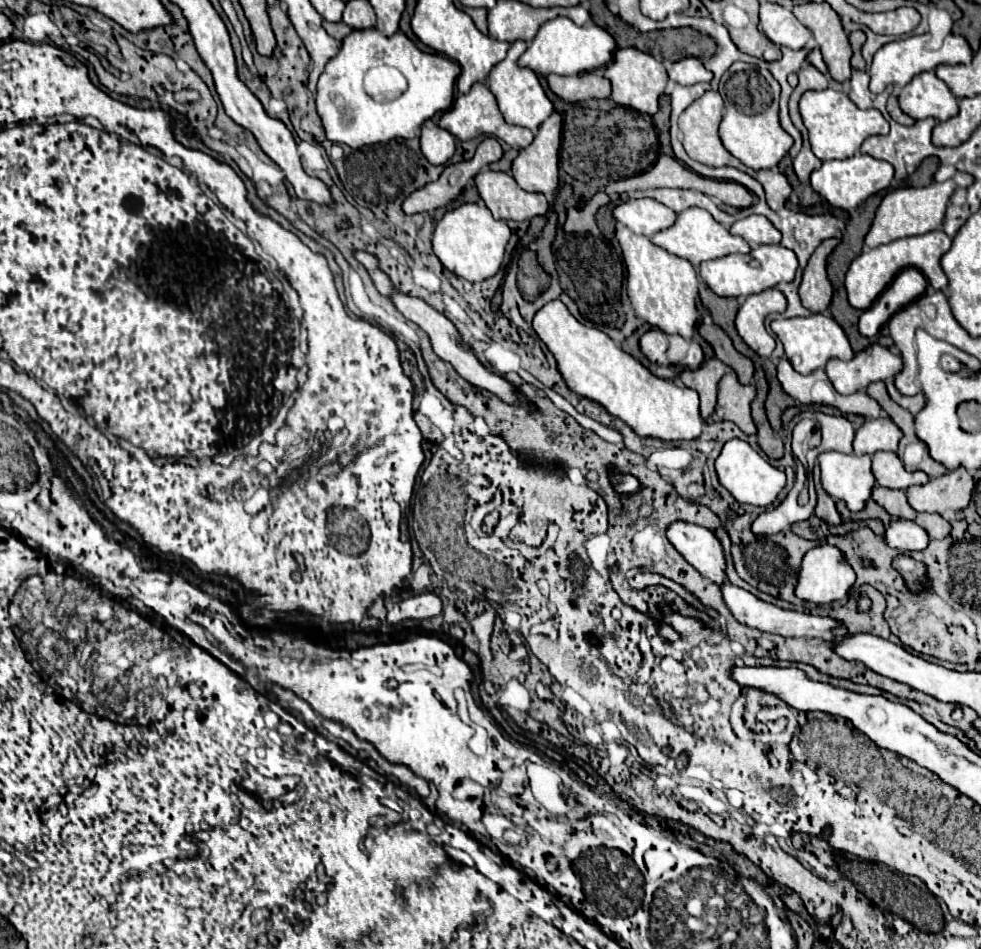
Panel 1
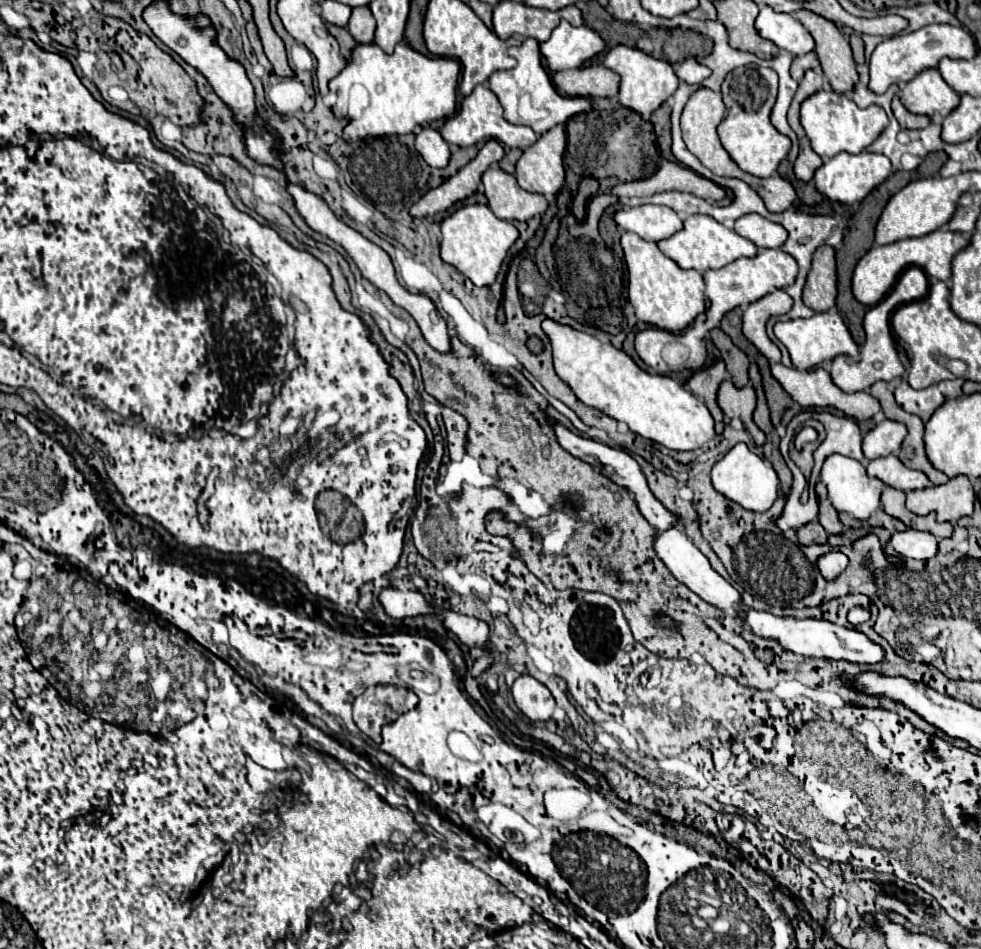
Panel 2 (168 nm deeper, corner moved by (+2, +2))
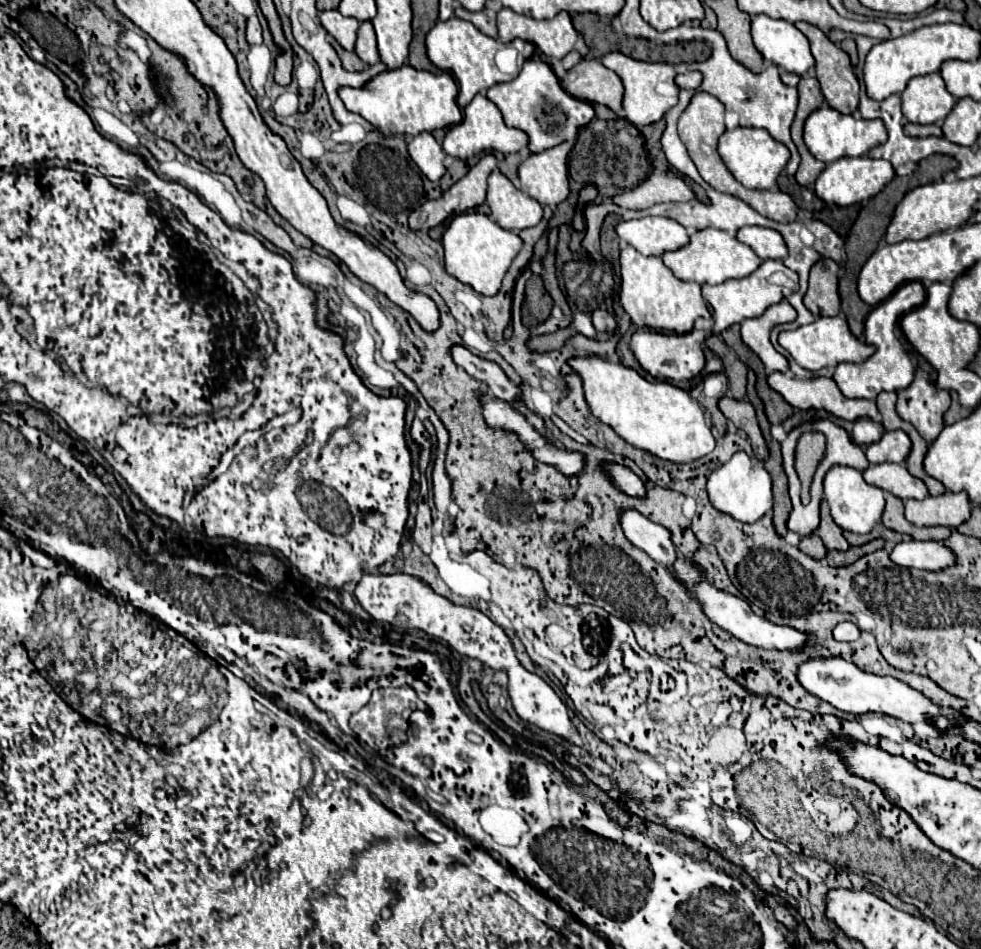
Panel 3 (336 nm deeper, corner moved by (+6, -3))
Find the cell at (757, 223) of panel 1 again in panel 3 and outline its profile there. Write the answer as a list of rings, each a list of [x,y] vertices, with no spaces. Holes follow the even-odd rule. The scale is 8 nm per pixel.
[[[741,227],[737,231],[737,239],[745,245],[749,245],[757,257],[765,259],[785,259],[787,257],[787,245],[779,231],[767,229],[767,227]]]

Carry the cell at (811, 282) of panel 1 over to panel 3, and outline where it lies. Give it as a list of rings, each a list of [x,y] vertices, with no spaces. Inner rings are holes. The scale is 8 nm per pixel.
[[[831,263],[829,271],[821,271],[819,265],[811,269],[809,275],[809,289],[803,297],[805,307],[815,315],[837,315],[839,313],[839,295],[837,295],[837,265]]]

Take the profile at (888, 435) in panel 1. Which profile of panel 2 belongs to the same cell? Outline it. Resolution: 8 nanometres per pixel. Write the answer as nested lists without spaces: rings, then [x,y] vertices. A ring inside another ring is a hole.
[[[883,420],[873,430],[869,430],[863,438],[863,454],[869,460],[889,456],[899,452],[903,438],[907,436],[907,428],[895,420]]]

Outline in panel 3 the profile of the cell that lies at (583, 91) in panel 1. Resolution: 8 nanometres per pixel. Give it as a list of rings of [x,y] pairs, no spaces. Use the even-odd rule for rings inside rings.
[[[579,61],[573,69],[565,73],[561,79],[563,89],[577,99],[607,105],[617,115],[623,117],[621,99],[623,99],[623,85],[615,71],[603,67],[599,61]]]

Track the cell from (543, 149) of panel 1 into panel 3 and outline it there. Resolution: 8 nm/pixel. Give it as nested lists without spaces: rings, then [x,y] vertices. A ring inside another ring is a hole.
[[[561,143],[547,151],[531,153],[519,165],[521,191],[525,191],[541,205],[549,206],[555,211],[559,203],[569,195],[569,181],[567,181],[569,151],[571,143]]]

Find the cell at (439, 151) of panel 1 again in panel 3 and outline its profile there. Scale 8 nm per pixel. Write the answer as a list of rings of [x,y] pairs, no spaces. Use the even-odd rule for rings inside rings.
[[[419,133],[409,143],[409,155],[417,163],[417,167],[423,171],[423,175],[431,181],[437,181],[445,173],[445,151],[435,141],[431,133]]]

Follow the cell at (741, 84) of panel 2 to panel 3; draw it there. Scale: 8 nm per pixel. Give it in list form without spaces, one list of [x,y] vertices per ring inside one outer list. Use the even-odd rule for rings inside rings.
[[[735,127],[733,131],[725,131],[719,137],[717,151],[733,177],[747,189],[771,189],[789,161],[789,149],[775,141],[765,129],[757,127]]]

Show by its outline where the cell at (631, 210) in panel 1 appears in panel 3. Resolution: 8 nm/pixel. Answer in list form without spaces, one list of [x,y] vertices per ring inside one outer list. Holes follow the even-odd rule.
[[[643,217],[621,221],[617,225],[619,239],[633,245],[643,255],[663,255],[665,251],[687,245],[689,235],[685,227],[667,217]]]

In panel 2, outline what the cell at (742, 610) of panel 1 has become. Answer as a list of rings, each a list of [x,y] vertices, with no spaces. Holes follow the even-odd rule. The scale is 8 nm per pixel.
[[[669,528],[669,530],[663,530],[655,536],[653,540],[653,548],[659,556],[659,560],[669,568],[669,572],[679,580],[683,582],[685,586],[689,586],[695,594],[699,594],[705,602],[717,606],[717,608],[733,608],[737,614],[739,610],[743,610],[743,604],[741,604],[741,596],[739,592],[727,584],[709,564],[709,560],[701,554],[701,550],[687,538],[685,532],[681,532],[679,528]]]

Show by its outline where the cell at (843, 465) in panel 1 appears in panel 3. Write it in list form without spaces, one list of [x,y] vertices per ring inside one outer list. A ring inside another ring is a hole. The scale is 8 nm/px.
[[[835,465],[827,471],[823,487],[825,487],[825,499],[831,507],[831,517],[841,529],[847,529],[853,533],[869,533],[873,525],[881,521],[881,513],[885,507],[883,491],[879,487],[865,483],[861,471],[855,471],[853,467]]]

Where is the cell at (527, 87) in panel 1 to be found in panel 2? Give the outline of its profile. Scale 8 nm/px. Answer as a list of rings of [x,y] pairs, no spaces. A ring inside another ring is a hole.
[[[527,38],[521,46],[517,46],[513,50],[513,58],[517,60],[515,68],[499,70],[499,72],[491,74],[491,78],[489,78],[489,88],[499,98],[501,106],[505,110],[505,120],[507,122],[525,124],[525,126],[531,126],[537,134],[545,134],[553,126],[565,124],[571,116],[581,114],[581,112],[587,110],[587,106],[581,98],[571,98],[571,96],[567,98],[567,96],[561,96],[555,90],[547,70],[543,68],[543,62],[541,62],[539,42],[535,42],[533,38]]]

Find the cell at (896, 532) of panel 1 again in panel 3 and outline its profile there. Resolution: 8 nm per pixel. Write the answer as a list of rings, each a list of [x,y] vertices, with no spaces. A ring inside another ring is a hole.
[[[915,539],[897,543],[891,551],[891,559],[901,567],[915,567],[927,571],[945,569],[955,563],[955,555],[943,543]]]

